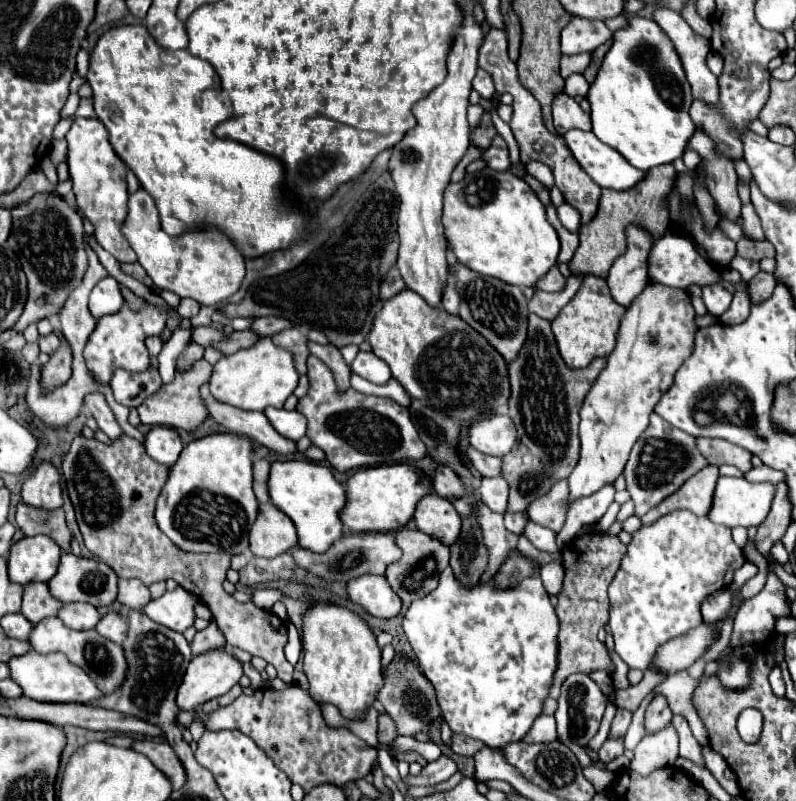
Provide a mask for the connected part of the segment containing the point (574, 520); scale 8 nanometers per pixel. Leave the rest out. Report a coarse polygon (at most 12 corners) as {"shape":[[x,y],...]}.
{"shape":[[615,489],[581,499],[569,509],[563,529],[557,533],[559,551],[581,527],[601,521],[613,503]]}

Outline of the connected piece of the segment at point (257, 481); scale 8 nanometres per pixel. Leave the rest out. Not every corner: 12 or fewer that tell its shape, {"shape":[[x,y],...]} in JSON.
{"shape":[[261,459],[253,465],[253,491],[259,503],[269,503],[267,475],[271,463]]}

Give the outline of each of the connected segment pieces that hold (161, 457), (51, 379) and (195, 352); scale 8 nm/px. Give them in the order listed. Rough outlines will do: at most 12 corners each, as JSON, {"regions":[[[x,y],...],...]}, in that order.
{"regions":[[[153,427],[145,449],[171,467],[183,443],[173,427]],[[61,345],[41,369],[45,393],[71,377],[71,347]],[[189,343],[177,357],[175,369],[187,371],[195,361],[203,359],[203,349]]]}

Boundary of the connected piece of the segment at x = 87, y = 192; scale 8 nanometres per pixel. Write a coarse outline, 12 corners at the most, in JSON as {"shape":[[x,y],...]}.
{"shape":[[99,119],[67,133],[79,213],[121,265],[137,255],[119,231],[125,165]]}

